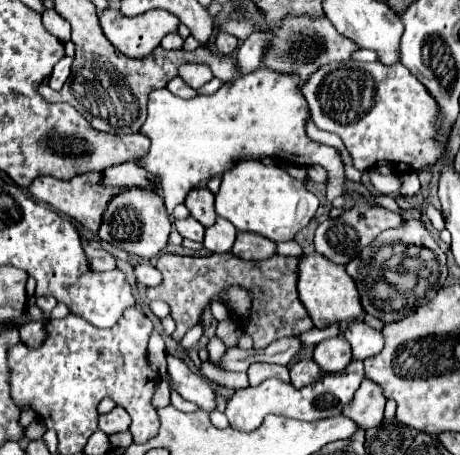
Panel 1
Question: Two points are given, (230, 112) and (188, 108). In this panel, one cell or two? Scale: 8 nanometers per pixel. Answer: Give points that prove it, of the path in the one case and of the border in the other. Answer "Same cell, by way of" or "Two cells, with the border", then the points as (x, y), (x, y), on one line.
Same cell, by way of (210, 104)

